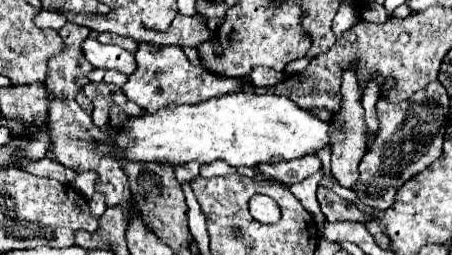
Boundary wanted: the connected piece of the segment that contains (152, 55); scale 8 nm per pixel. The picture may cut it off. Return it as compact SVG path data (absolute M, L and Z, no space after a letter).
M141 42L135 52L137 68L129 76L129 80L121 86L123 94L141 106L145 112L155 112L163 106L179 106L179 104L199 104L201 100L209 100L213 96L223 96L229 92L239 92L241 82L237 78L217 76L205 72L201 66L193 66L181 48L177 46L153 46Z

